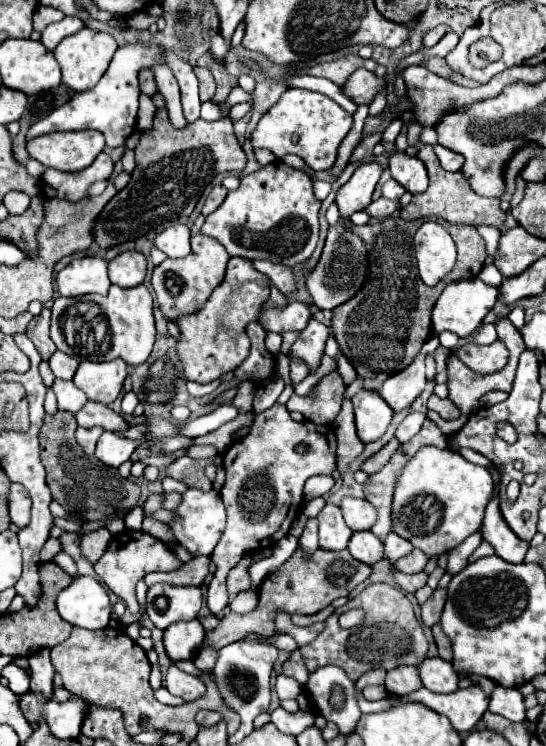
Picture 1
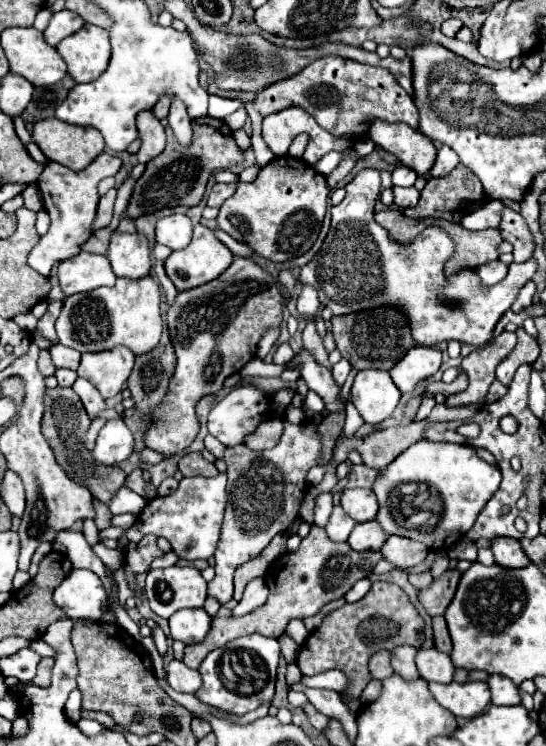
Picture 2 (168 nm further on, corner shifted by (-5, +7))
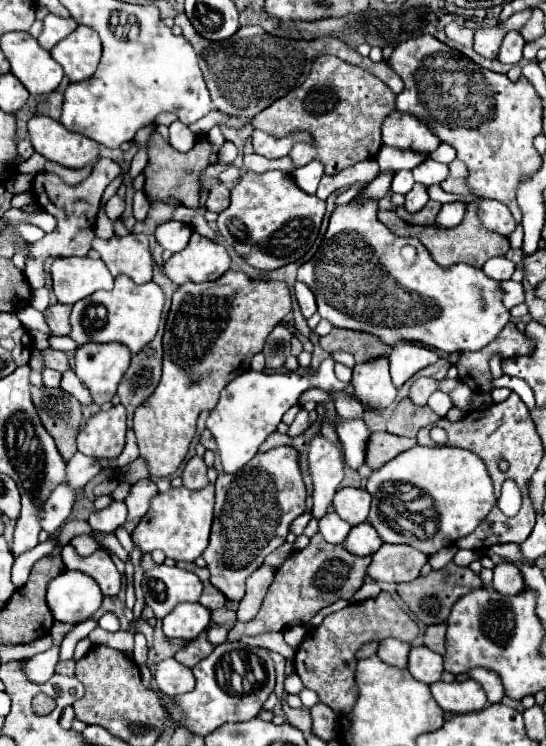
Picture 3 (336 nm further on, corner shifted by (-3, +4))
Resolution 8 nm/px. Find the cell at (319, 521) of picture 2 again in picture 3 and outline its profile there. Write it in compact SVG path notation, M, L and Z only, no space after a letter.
M319 422L319 430L307 444L307 464L313 480L313 516L319 520L331 506L331 500L345 476L343 454L337 444L323 436L323 422Z

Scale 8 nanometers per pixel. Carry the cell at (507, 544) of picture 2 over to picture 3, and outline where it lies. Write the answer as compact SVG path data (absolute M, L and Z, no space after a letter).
M499 564L493 570L493 590L497 590L503 596L517 596L523 586L521 586L521 576L517 574L517 568L513 564Z

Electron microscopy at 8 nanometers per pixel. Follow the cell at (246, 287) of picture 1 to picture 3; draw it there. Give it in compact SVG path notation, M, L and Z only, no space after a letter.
M229 270L213 282L187 282L181 284L173 294L173 304L167 316L163 334L163 376L155 392L135 410L133 430L137 436L139 458L147 462L149 476L165 478L171 476L183 462L189 444L195 434L197 418L203 410L217 406L219 394L237 374L249 370L251 358L263 350L265 338L271 330L291 312L291 296L285 282L257 282L249 280L243 272Z

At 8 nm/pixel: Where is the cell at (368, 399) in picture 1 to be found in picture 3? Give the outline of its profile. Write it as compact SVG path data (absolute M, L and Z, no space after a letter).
M385 356L371 362L361 362L353 366L353 388L355 394L371 410L381 410L395 400L397 388L389 376L389 362Z

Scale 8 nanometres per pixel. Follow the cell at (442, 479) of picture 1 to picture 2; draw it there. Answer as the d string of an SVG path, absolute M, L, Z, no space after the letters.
M421 439L389 463L387 471L375 479L373 491L379 499L377 521L387 535L409 537L429 549L447 549L473 527L499 483L499 469L479 459L471 445Z

